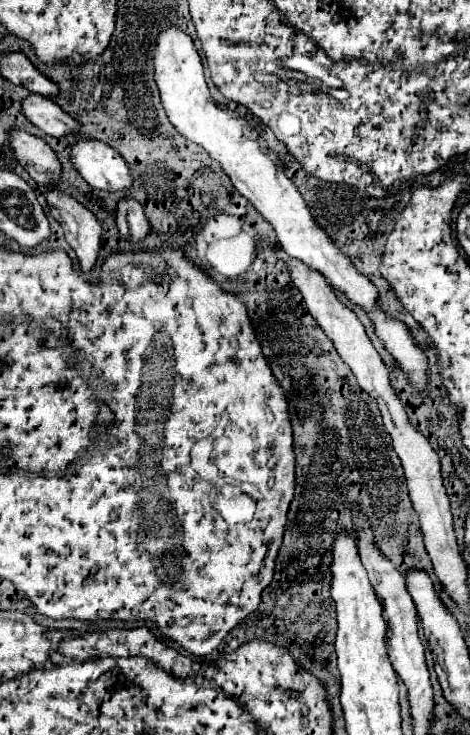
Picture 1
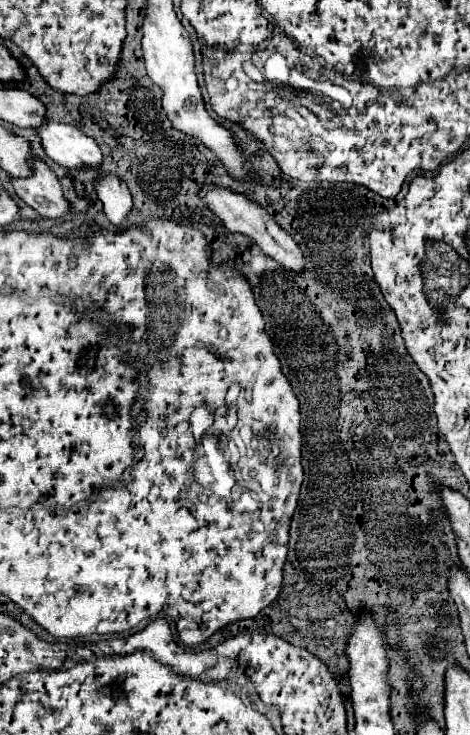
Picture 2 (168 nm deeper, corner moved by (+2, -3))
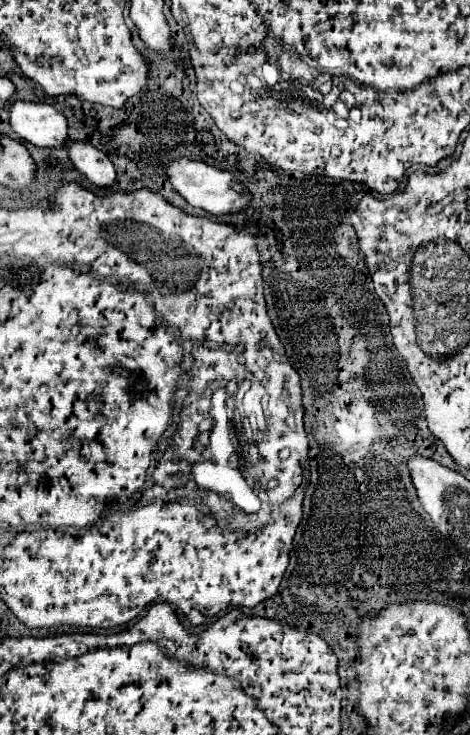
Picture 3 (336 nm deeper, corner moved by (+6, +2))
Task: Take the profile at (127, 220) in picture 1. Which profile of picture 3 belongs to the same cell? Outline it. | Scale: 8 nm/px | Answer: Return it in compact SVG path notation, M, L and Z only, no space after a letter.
M73 143L69 147L69 157L73 165L97 187L113 187L117 173L109 157L89 143Z

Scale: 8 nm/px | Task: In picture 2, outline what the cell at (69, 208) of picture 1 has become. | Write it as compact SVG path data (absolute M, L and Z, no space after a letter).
M39 158L29 160L33 174L27 178L11 178L15 194L41 216L53 222L63 222L69 212L69 202L63 196L61 184L53 170Z

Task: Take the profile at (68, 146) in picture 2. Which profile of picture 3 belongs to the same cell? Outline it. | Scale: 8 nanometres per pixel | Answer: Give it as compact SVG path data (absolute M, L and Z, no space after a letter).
M13 101L11 127L21 139L37 147L61 149L69 141L67 117L55 111L51 105Z

